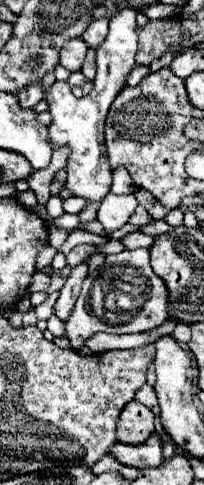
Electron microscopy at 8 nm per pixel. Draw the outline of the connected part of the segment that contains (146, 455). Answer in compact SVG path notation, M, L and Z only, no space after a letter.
M152 434L150 440L146 440L146 444L138 444L138 446L128 446L118 442L114 448L110 448L108 454L116 458L120 464L134 468L150 468L162 462L162 444L160 438Z

